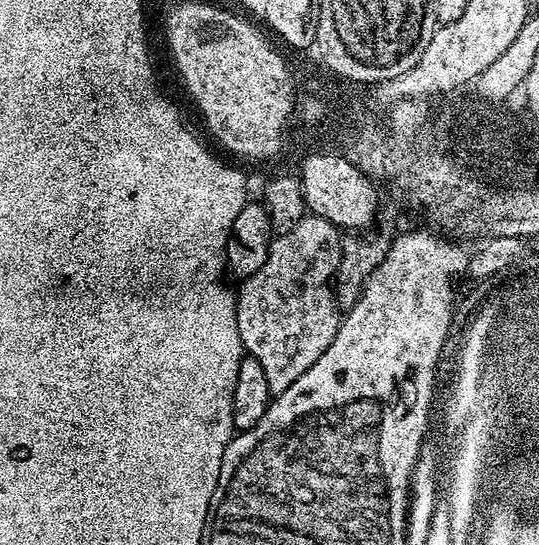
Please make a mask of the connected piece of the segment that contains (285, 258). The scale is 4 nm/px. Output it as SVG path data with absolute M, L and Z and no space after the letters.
M307 214L302 217L302 221L294 229L290 232L281 233L271 243L268 262L264 262L264 266L260 266L260 270L256 270L256 274L245 277L241 281L242 289L237 289L236 299L238 301L238 309L236 310L236 322L240 330L240 342L242 343L245 355L256 358L256 361L260 362L261 369L264 370L264 375L268 380L271 393L284 394L288 390L288 386L292 386L292 382L296 382L296 378L300 378L300 374L308 371L316 362L316 358L320 358L320 354L324 354L324 350L328 350L328 346L332 346L332 338L336 338L340 323L340 305L334 283L338 275L338 267L342 261L343 239L343 233L335 224L319 216Z

